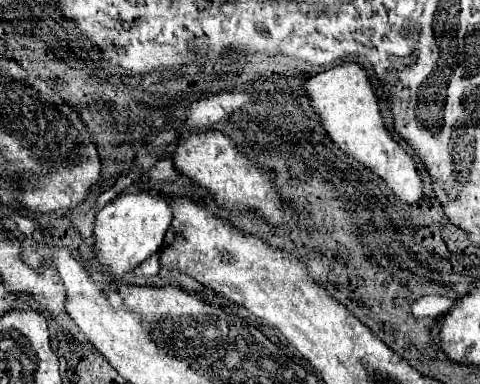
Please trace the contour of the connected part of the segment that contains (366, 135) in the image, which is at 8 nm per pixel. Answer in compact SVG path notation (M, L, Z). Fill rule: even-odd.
M356 63L336 65L310 77L304 83L304 93L314 111L320 115L324 131L338 149L352 155L366 169L376 173L400 201L412 205L422 199L422 183L414 159L386 131L370 81Z

